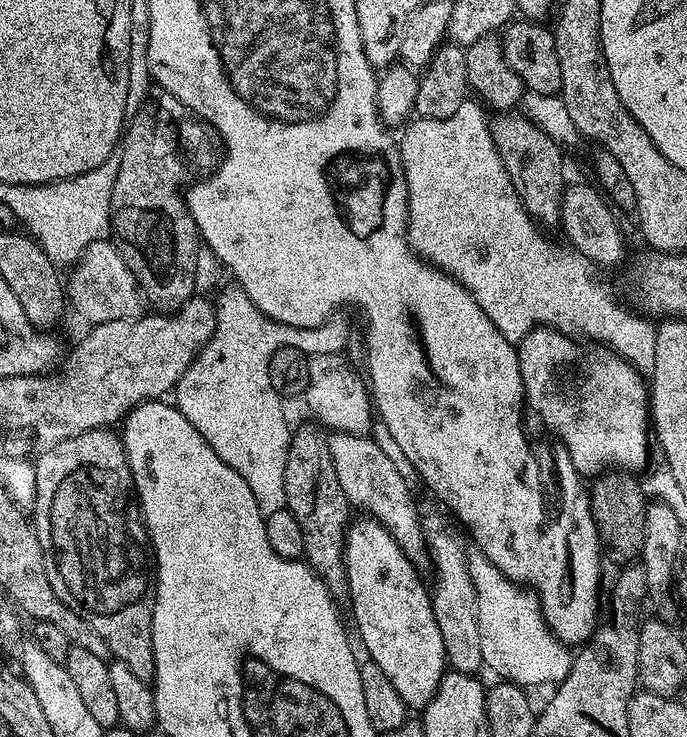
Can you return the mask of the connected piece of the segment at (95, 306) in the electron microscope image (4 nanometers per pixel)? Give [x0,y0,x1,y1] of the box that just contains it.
[66,238,142,326]

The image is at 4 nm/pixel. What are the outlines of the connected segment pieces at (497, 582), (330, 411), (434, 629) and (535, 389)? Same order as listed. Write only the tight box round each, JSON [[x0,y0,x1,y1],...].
[[466,547,573,686],[302,354,374,436],[344,518,448,710],[518,326,650,478]]

